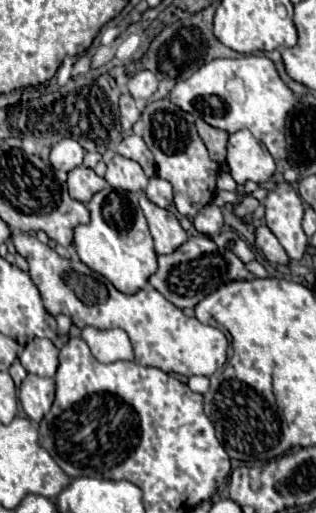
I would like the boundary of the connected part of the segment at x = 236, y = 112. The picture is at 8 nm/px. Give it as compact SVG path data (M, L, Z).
M241 56L241 58L217 58L201 66L185 82L177 82L171 92L173 102L181 110L203 118L207 124L225 130L229 134L247 128L251 134L261 140L275 162L285 160L285 120L297 104L297 96L289 86L279 78L275 64L267 56Z

